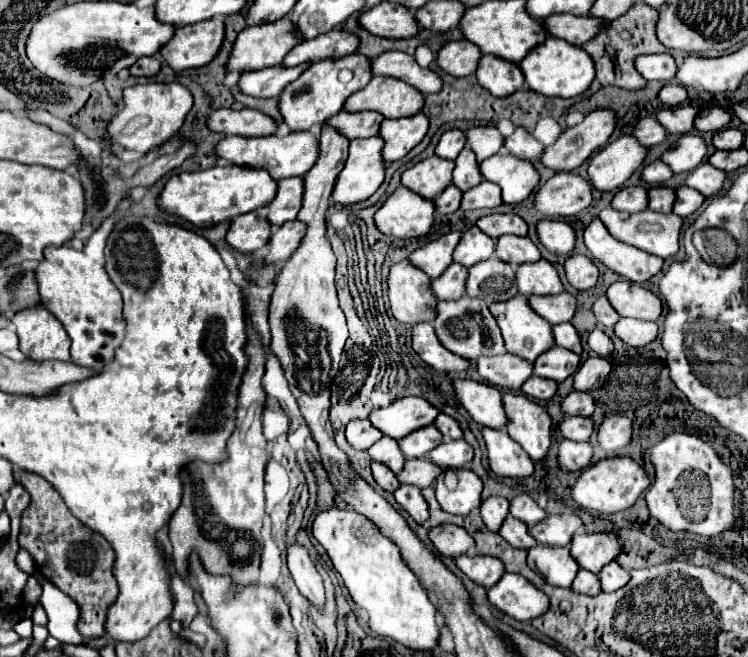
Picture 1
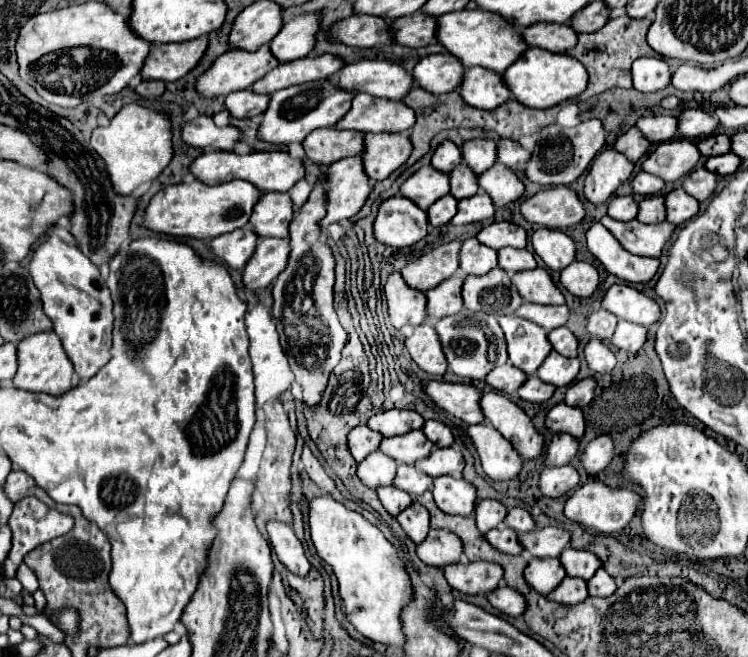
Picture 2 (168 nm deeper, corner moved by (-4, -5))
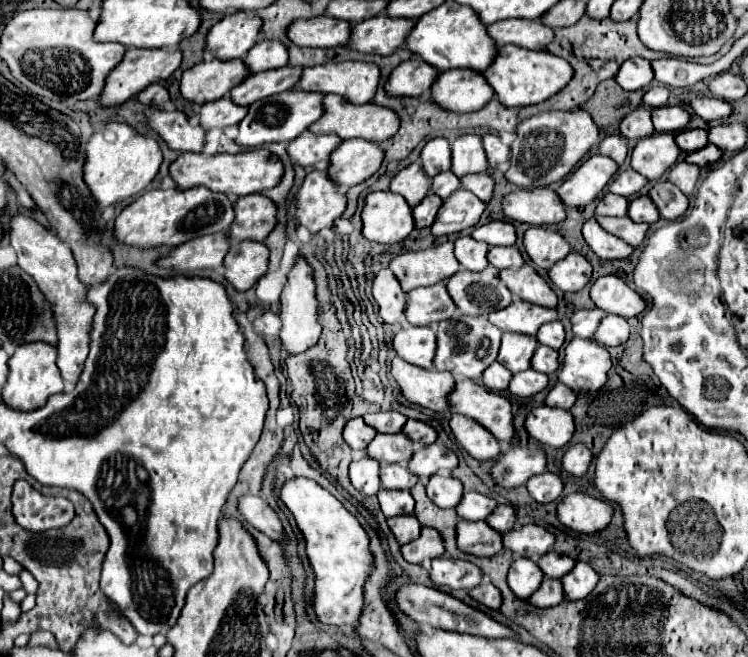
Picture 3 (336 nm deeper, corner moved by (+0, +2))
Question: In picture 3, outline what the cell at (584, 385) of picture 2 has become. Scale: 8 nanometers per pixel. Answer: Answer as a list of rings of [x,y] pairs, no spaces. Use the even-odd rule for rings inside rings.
[[[557,383],[557,385],[549,391],[549,395],[545,397],[545,403],[547,403],[549,407],[571,409],[571,407],[573,407],[573,403],[575,403],[575,399],[577,399],[577,395],[575,395],[569,387],[565,389],[565,385],[563,385],[563,383]]]

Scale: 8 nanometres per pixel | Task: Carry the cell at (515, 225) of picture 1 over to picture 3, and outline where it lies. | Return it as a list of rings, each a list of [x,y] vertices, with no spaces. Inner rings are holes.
[[[491,221],[487,225],[475,227],[471,237],[475,241],[483,241],[487,245],[499,245],[499,247],[509,247],[515,243],[515,229],[511,223],[503,221]]]

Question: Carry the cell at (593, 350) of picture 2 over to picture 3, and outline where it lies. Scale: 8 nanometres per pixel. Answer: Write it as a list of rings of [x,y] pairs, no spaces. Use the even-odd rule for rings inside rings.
[[[575,337],[565,347],[559,383],[573,389],[577,395],[599,391],[607,383],[609,369],[611,357],[603,345],[593,339]]]

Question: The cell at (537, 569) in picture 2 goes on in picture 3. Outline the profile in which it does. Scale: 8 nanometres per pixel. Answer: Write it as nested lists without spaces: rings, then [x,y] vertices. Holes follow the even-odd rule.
[[[525,557],[513,559],[513,565],[507,575],[507,585],[515,593],[515,597],[527,599],[531,593],[535,593],[535,589],[539,589],[541,581],[543,581],[543,573],[537,567],[537,563]]]

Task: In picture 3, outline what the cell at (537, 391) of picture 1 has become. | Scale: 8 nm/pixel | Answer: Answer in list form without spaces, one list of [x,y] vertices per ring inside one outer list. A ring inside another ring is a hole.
[[[527,369],[519,375],[513,375],[513,379],[509,383],[511,395],[517,395],[517,397],[531,397],[531,395],[543,391],[545,387],[547,387],[547,375],[537,373],[533,369]]]

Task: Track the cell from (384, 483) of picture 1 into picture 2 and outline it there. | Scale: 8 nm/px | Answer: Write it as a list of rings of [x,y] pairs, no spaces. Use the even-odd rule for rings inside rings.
[[[387,486],[387,488],[377,488],[377,496],[381,500],[381,504],[385,506],[385,510],[391,516],[397,516],[401,510],[405,510],[407,506],[413,504],[411,496],[407,496],[407,492],[395,488],[395,486]]]

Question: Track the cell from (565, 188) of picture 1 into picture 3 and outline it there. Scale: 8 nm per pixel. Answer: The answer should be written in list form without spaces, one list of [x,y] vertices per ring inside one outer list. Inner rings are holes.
[[[547,187],[519,189],[505,195],[501,211],[511,221],[529,223],[535,227],[561,223],[565,219],[565,205],[559,195]]]

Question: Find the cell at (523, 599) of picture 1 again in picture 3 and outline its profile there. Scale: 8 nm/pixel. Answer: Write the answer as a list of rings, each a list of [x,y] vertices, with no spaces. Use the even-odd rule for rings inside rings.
[[[483,581],[481,585],[473,587],[469,591],[469,595],[471,595],[471,599],[479,601],[481,605],[485,605],[489,609],[499,609],[499,605],[501,605],[501,593],[499,593],[499,589],[495,589],[495,585],[491,585],[489,581]]]

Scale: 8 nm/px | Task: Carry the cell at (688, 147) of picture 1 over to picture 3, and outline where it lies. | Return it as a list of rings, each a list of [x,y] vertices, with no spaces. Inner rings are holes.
[[[655,133],[635,145],[631,153],[631,169],[649,181],[657,181],[677,161],[679,153],[671,133]]]

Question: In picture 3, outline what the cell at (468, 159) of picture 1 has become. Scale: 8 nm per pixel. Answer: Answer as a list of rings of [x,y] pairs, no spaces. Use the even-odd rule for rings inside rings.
[[[451,171],[435,175],[431,181],[431,193],[439,195],[441,199],[447,199],[455,189],[459,189],[459,177],[455,177]]]

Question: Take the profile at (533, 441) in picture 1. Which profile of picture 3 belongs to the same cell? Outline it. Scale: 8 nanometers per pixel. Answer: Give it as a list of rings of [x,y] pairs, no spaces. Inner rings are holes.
[[[471,379],[455,383],[453,393],[449,393],[449,411],[475,419],[503,443],[511,443],[515,437],[509,401]]]

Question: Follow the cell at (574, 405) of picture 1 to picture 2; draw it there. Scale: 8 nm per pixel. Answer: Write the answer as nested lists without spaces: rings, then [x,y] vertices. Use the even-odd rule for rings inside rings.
[[[557,404],[551,408],[551,412],[547,414],[547,428],[551,428],[553,432],[569,432],[577,438],[583,436],[585,432],[585,418],[583,412],[579,408],[571,408],[569,404]]]

